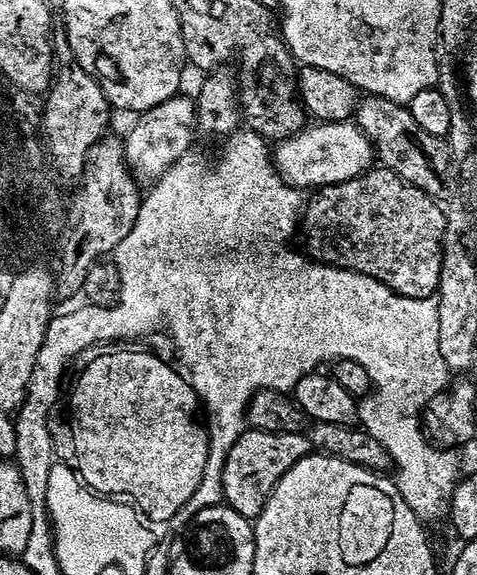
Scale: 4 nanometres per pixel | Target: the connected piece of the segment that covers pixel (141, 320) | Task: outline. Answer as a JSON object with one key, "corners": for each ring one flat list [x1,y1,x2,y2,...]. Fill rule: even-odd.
{"corners":[[239,129,233,135,225,136,223,143,226,144,219,149,214,163,209,163,202,155,184,154,145,192,139,205,139,216,136,217,135,225,129,230,128,237,116,245,112,252,112,262,118,268,119,273,119,291,116,294,114,305,110,307,83,305,84,307,78,307,75,311,66,311,63,315,55,314,51,318,48,333,44,333,44,345,40,345,40,353,36,357,36,365,26,392,26,402,22,404,16,415,18,432,16,462,22,468,25,478,30,481,35,479,38,483,46,483,50,479,50,466,54,463,54,443,50,440,50,409,58,399,58,390,62,387,62,374,65,373,66,366,69,368,80,352,97,343,106,343,111,341,110,339,138,339,141,335,152,334,153,331,167,331,171,341,174,342,175,349,178,350,178,359,182,362,181,370,188,376,191,386,194,387,196,395,201,400,201,410,203,412,206,410,204,427,209,434,210,441,203,479,199,483,198,490,192,493,191,499,175,514,172,520,173,526,185,528,194,515,200,513,200,509,208,506,207,500,202,499,202,495,221,496,224,461,228,457,228,449,232,449,232,445,236,445,236,441,242,436,243,431,247,430,246,406,249,405,250,398,254,393,256,391,293,392,296,381,300,381,300,377,304,377,308,373,306,363,322,363,325,359,327,361,351,359,360,361,360,365,364,365,372,390,361,400,360,407,365,418,367,415,372,422,378,423,378,427,371,426,369,428,369,433,372,437,376,437,376,441,380,441,380,445,384,445,384,449,388,449,392,475,397,482,400,497,404,497,404,501,408,501,408,509,412,509,412,513,416,513,416,517,422,520,423,524,431,525,430,523,436,522,437,519,445,520,450,514,450,498,454,492,454,486,460,478,458,459,454,456,457,454,453,450,433,446,420,426,420,416,426,408,426,402,436,393,443,391,448,382,448,372,444,365,444,357,440,357,440,345,438,344,440,325,438,324,437,298,413,299,397,295,396,292,388,290,380,281,376,281,364,273,356,273,343,267,330,267,327,263,319,263,311,259,301,250,294,251,290,238,296,235,300,227,300,212,304,207,303,192,299,188,288,185,278,175,271,152,268,150,267,140,257,135,255,131]]}

